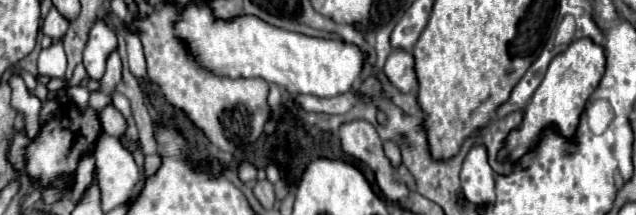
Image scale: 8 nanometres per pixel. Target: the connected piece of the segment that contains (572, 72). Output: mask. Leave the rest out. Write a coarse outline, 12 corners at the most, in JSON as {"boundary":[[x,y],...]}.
{"boundary":[[573,40],[551,60],[499,158],[519,158],[531,130],[577,130],[605,72],[605,48]]}

